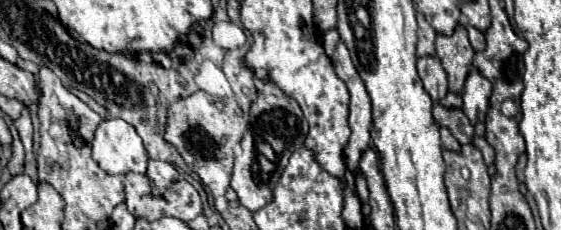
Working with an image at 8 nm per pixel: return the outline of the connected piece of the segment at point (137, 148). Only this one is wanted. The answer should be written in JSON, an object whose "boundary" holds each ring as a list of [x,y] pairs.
{"boundary":[[[103,119],[93,139],[93,159],[107,173],[145,173],[147,153],[137,131],[123,119]]]}

